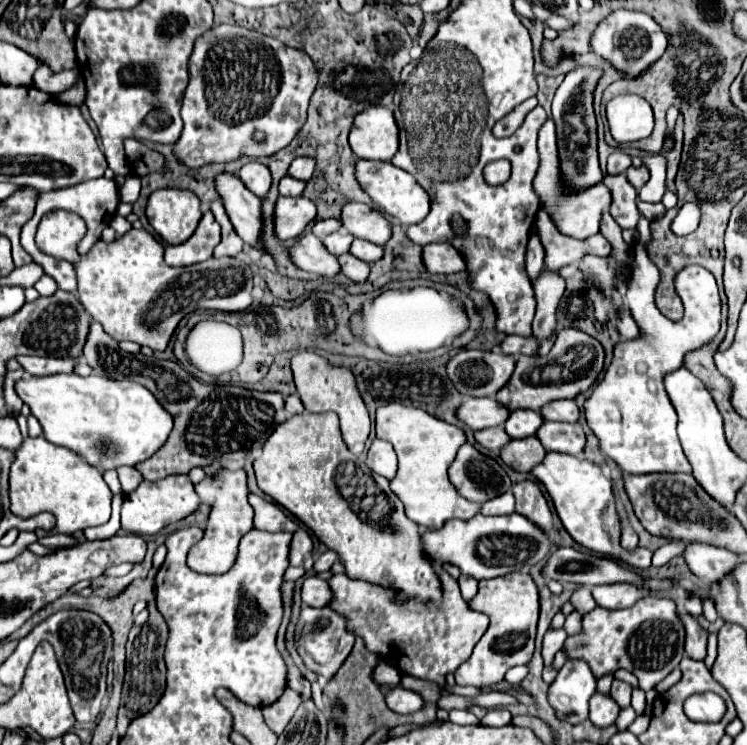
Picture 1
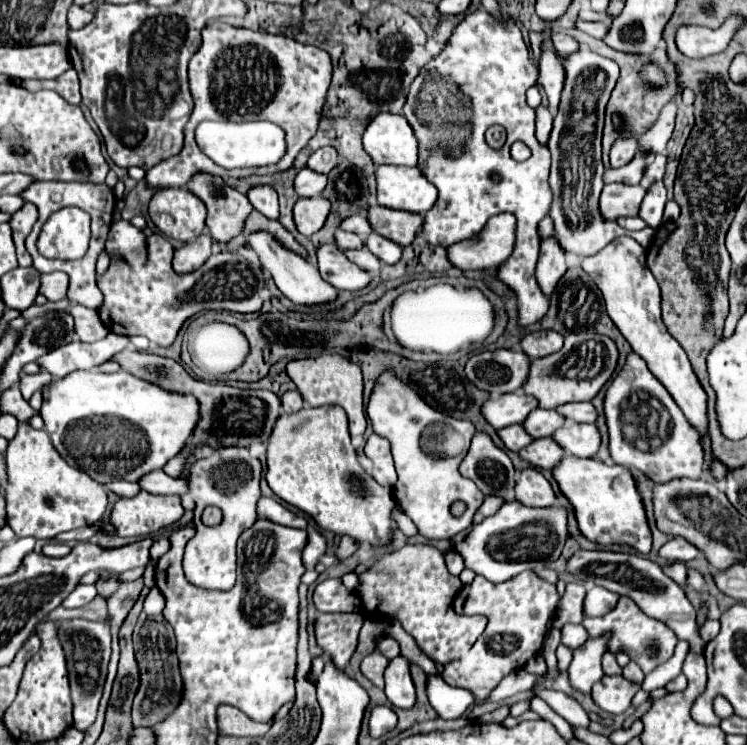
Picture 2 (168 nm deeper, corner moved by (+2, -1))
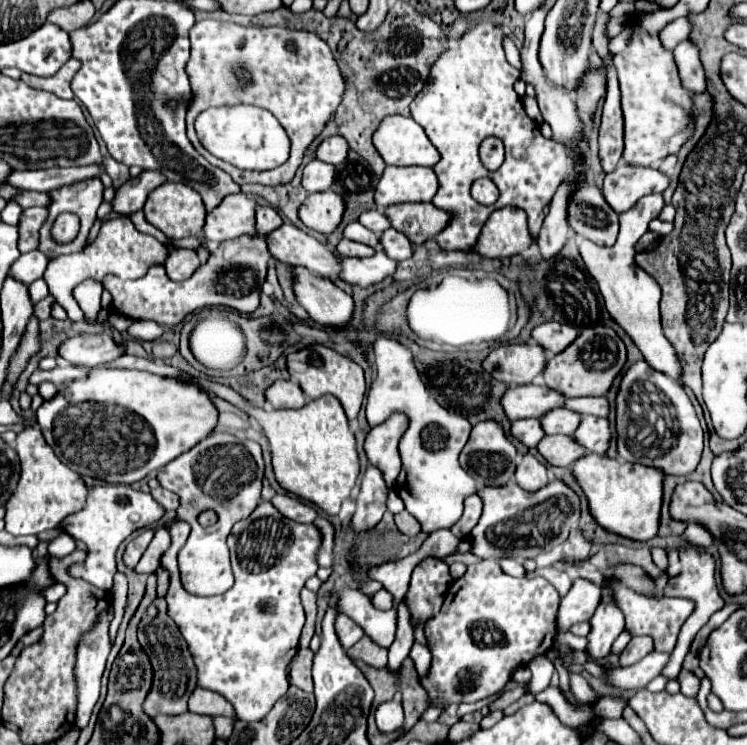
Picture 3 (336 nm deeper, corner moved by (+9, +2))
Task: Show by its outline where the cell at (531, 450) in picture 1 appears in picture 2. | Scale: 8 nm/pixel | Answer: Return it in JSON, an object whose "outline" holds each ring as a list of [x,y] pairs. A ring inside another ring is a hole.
{"outline":[[[539,438],[533,440],[529,446],[525,446],[525,450],[521,450],[519,456],[521,460],[529,462],[533,468],[551,470],[555,464],[559,464],[563,450],[551,438]]]}

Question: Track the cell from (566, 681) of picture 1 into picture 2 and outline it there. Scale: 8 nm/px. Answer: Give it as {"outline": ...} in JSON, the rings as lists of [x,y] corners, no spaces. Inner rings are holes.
{"outline":[[[607,636],[589,638],[581,648],[573,650],[573,660],[567,668],[569,682],[581,694],[589,694],[593,684],[603,678],[601,656],[607,650]]]}

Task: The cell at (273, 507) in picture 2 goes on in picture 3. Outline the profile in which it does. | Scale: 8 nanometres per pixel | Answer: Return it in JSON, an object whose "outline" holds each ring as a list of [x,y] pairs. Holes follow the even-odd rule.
{"outline":[[[276,495],[272,499],[272,503],[274,503],[274,507],[278,507],[278,511],[284,517],[298,521],[298,523],[312,523],[318,517],[316,509],[310,503],[302,501],[300,497],[294,497],[294,495]]]}

